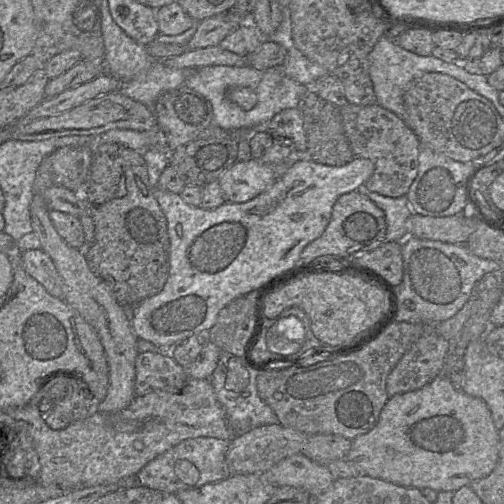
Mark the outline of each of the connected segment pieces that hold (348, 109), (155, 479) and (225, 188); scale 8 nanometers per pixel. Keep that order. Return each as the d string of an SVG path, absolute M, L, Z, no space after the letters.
M347 103L340 108L340 114L354 157L369 159L375 166L364 186L387 197L405 196L418 173L420 141L415 133L396 114L378 104L359 106Z
M213 437L186 439L147 463L137 474L138 486L163 493L199 488L230 476L226 462L229 441Z
M237 161L218 179L225 201L245 203L255 198L273 185L287 171L291 162Z

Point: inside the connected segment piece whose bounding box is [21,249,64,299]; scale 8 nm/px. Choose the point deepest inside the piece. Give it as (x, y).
(36, 263)

